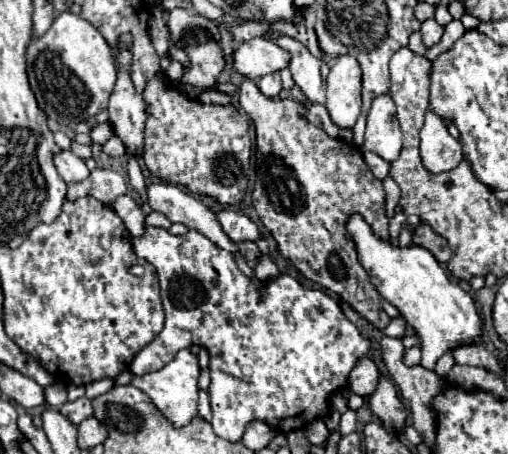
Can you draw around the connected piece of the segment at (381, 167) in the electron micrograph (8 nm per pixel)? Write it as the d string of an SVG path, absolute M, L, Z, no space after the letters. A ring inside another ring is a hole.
M364 151L364 161L368 163L368 168L373 173L374 177L378 179L384 179L388 175L388 163L382 159L382 157L376 157L374 153L370 151Z

